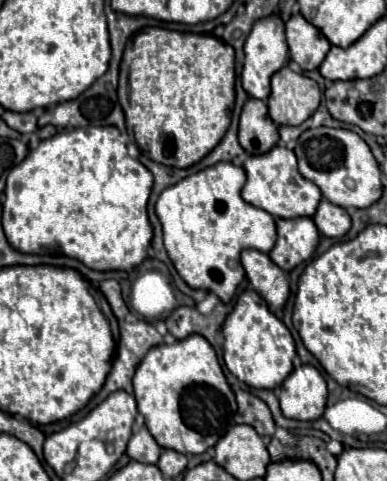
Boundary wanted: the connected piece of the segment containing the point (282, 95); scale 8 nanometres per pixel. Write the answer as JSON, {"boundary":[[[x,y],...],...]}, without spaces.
{"boundary":[[[281,67],[271,77],[271,95],[269,95],[269,117],[277,125],[301,125],[309,119],[321,101],[319,85],[295,73],[289,67]]]}

